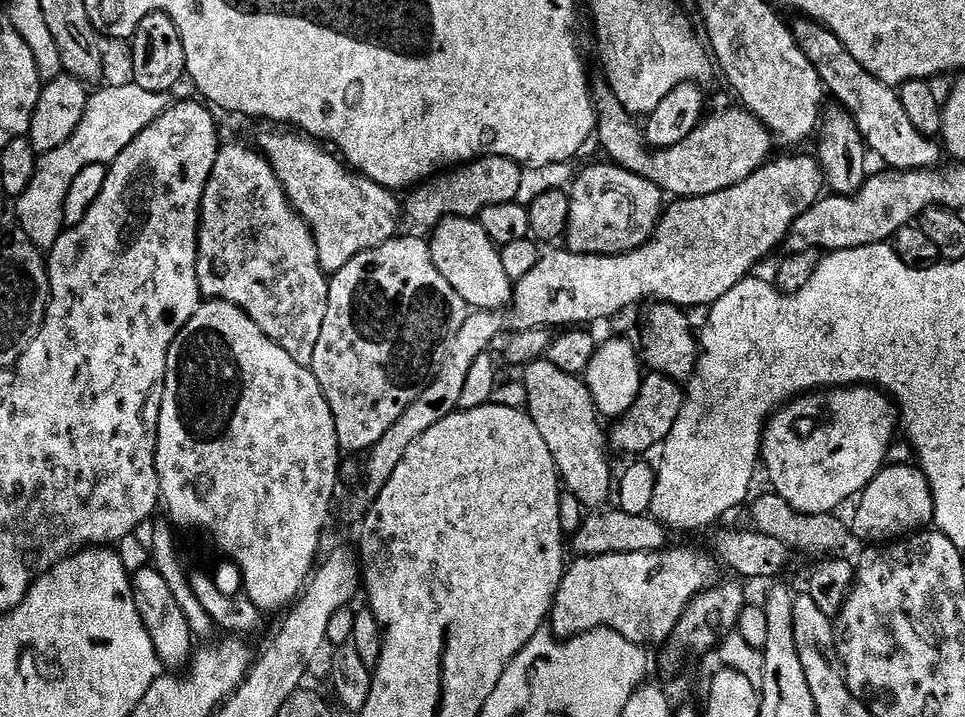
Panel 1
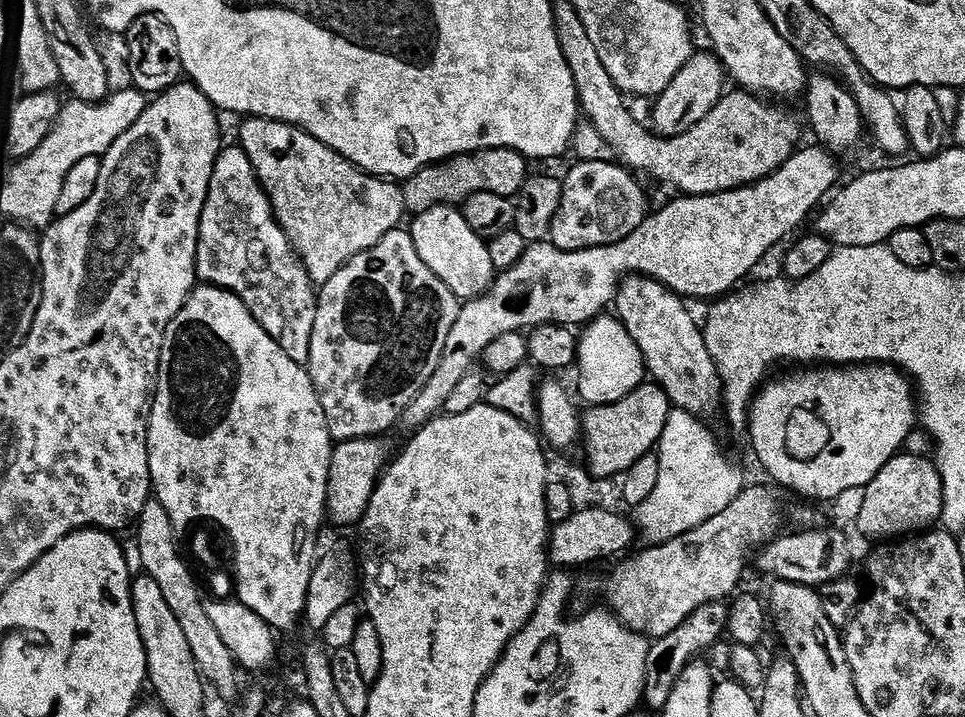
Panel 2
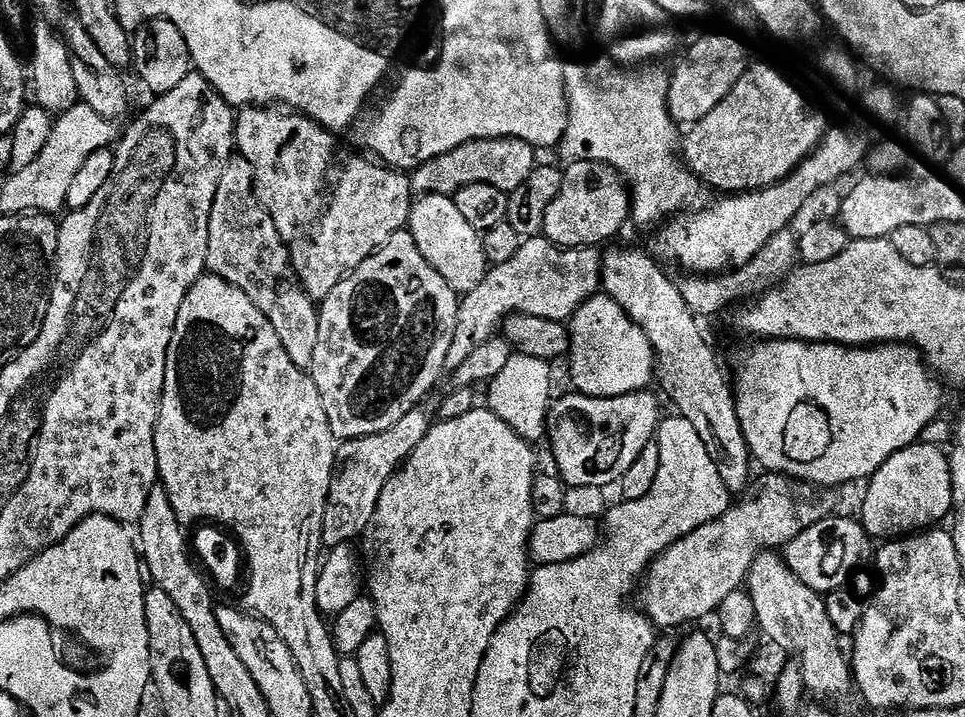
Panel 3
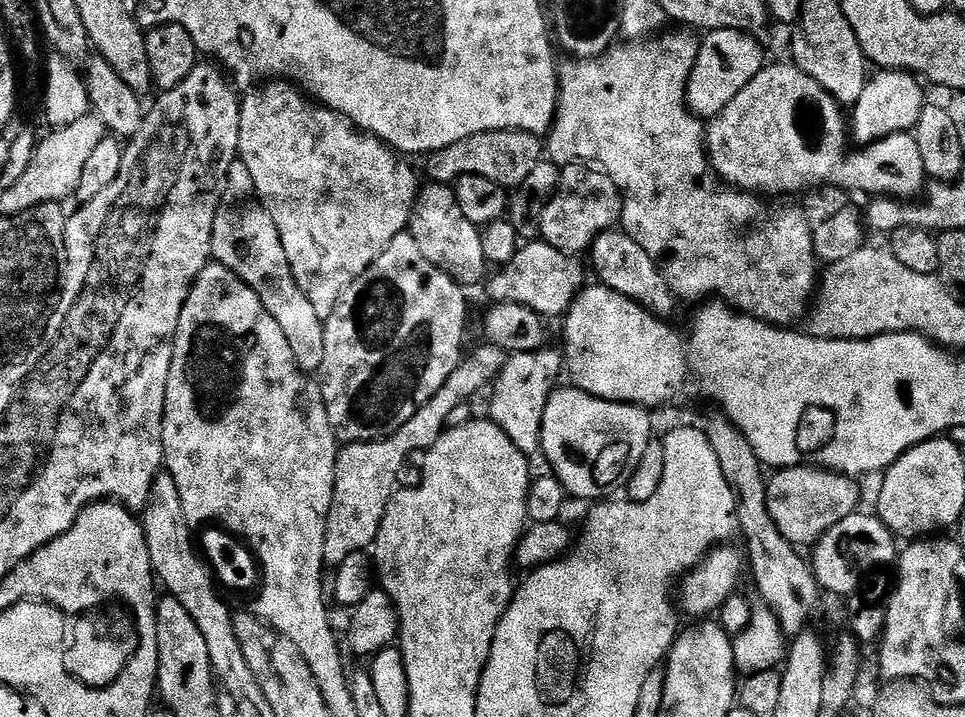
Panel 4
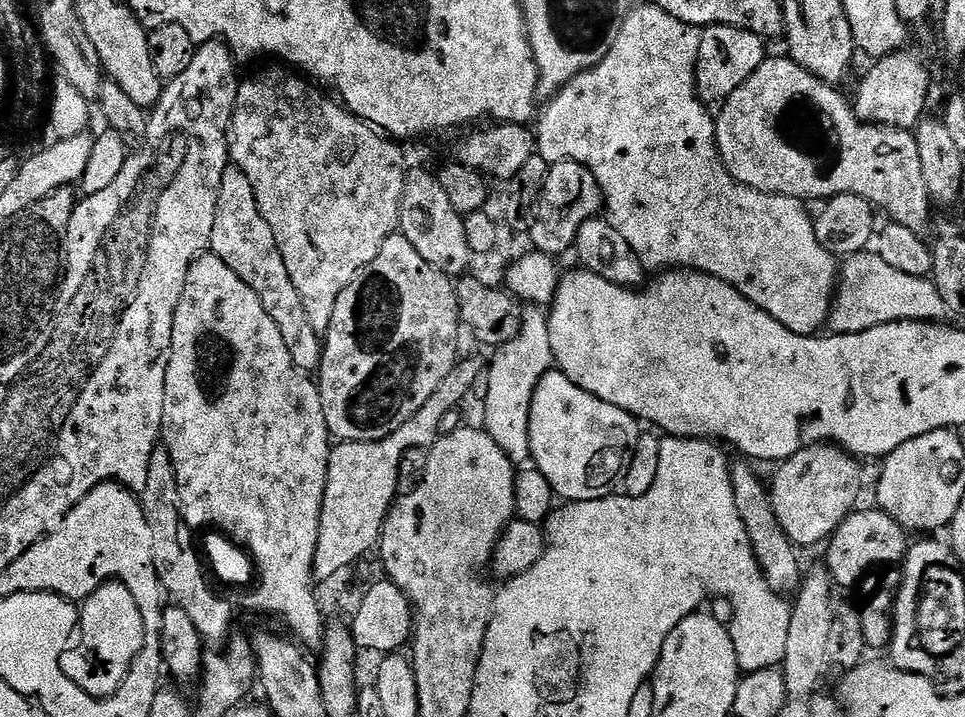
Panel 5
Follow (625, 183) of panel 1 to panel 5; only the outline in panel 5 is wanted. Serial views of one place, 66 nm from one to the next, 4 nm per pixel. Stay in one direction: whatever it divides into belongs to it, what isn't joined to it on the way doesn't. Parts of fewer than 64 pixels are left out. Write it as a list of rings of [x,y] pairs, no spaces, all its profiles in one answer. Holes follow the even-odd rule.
[[[558,160],[549,167],[545,182],[537,194],[527,221],[527,234],[533,240],[535,251],[560,258],[567,248],[569,250],[575,245],[582,224],[599,217],[604,211],[604,192],[592,171],[573,160]]]

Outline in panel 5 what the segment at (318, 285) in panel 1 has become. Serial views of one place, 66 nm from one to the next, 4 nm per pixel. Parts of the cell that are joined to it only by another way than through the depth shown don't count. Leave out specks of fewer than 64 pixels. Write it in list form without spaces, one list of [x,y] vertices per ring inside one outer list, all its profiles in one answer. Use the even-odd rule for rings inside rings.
[[[229,166],[222,174],[222,190],[218,198],[218,210],[216,211],[214,230],[212,231],[210,252],[211,255],[222,258],[222,262],[226,262],[226,266],[230,266],[230,270],[234,270],[234,274],[238,274],[238,278],[242,278],[242,282],[246,282],[250,286],[250,290],[254,290],[254,294],[258,294],[262,306],[266,306],[266,314],[270,314],[270,318],[274,318],[278,330],[282,330],[282,338],[286,342],[286,350],[290,350],[290,358],[294,358],[294,366],[298,366],[306,373],[315,373],[319,369],[320,357],[322,355],[321,333],[316,332],[314,326],[310,326],[310,318],[306,316],[306,309],[302,306],[302,298],[298,298],[298,290],[294,290],[294,282],[290,282],[290,274],[286,274],[286,262],[282,262],[282,254],[278,250],[278,242],[274,242],[274,230],[270,230],[266,218],[262,218],[260,214],[260,207],[254,198],[254,186],[250,186],[250,178],[246,178],[246,174],[242,174],[242,170],[235,166]]]

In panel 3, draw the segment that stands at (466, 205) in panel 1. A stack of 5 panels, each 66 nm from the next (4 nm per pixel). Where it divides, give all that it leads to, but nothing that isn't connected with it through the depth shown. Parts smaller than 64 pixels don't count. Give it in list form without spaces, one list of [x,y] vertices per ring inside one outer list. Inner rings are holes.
[[[475,140],[458,146],[458,150],[438,154],[438,158],[430,158],[430,162],[411,169],[412,190],[417,197],[455,197],[456,192],[466,186],[485,184],[498,186],[498,190],[511,194],[516,192],[536,169],[536,156],[537,149],[521,140]]]

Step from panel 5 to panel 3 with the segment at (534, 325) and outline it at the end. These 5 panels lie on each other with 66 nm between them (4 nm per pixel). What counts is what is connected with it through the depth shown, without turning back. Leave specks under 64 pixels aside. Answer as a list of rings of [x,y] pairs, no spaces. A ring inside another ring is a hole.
[[[513,354],[502,374],[495,376],[486,388],[489,411],[498,414],[523,440],[531,444],[538,444],[538,441],[543,437],[545,439],[548,434],[550,405],[554,400],[552,368],[553,365],[542,358]]]

